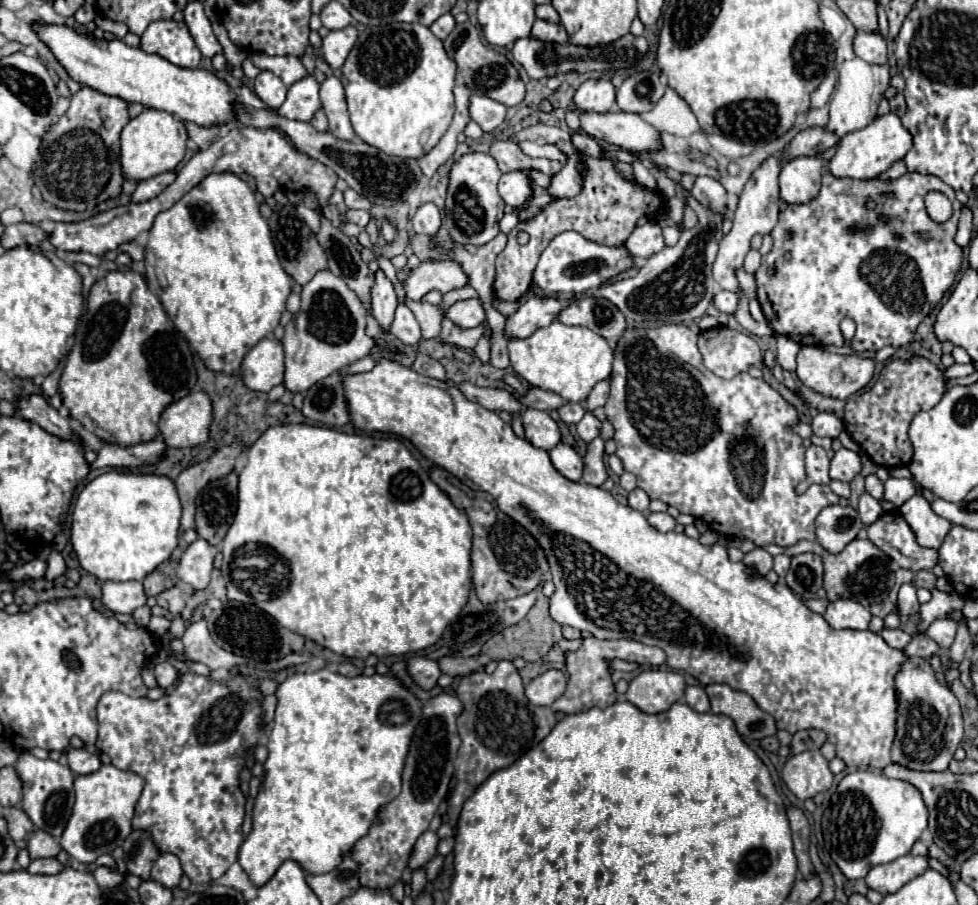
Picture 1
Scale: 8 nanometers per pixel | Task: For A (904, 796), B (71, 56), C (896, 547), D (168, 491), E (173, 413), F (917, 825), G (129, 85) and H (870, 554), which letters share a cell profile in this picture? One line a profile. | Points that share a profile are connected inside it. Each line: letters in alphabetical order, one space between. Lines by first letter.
A F
B G
C
D
E
H

